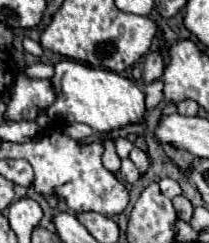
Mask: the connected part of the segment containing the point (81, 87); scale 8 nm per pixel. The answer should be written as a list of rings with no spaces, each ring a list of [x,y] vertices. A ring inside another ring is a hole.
[[[60,61],[54,65],[56,75],[52,79],[56,89],[56,103],[46,109],[50,117],[64,117],[68,123],[86,123],[96,133],[106,133],[106,129],[124,129],[128,125],[146,123],[146,95],[140,85],[124,75],[108,69],[92,69],[78,61]]]

